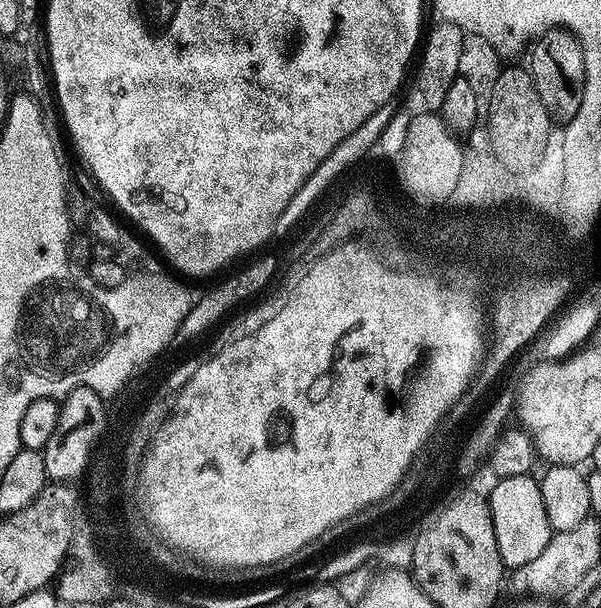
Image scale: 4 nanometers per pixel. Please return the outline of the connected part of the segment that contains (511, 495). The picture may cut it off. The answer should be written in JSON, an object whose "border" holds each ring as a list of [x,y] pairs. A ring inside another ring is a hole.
{"border":[[[533,475],[504,476],[488,492],[488,503],[492,514],[492,524],[496,530],[496,544],[500,558],[507,569],[513,570],[532,562],[543,553],[552,535],[548,514],[544,514],[542,486]]]}

